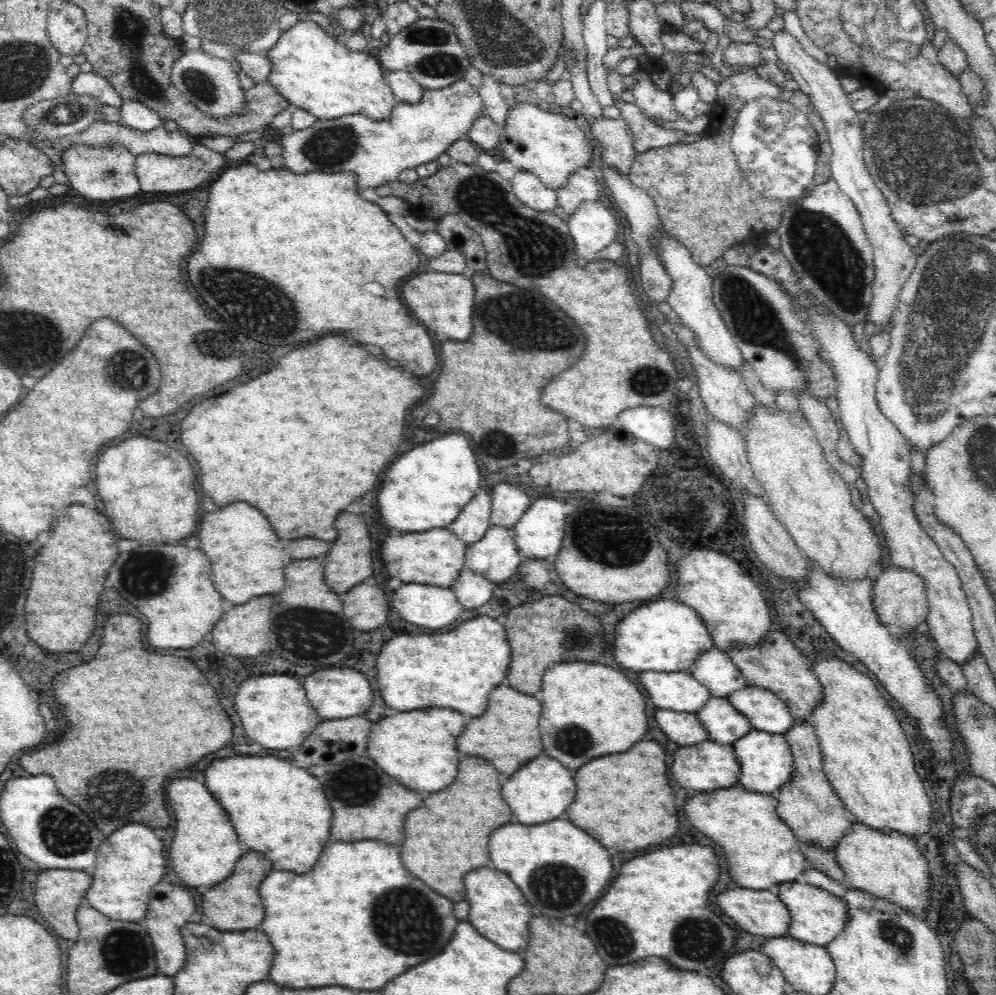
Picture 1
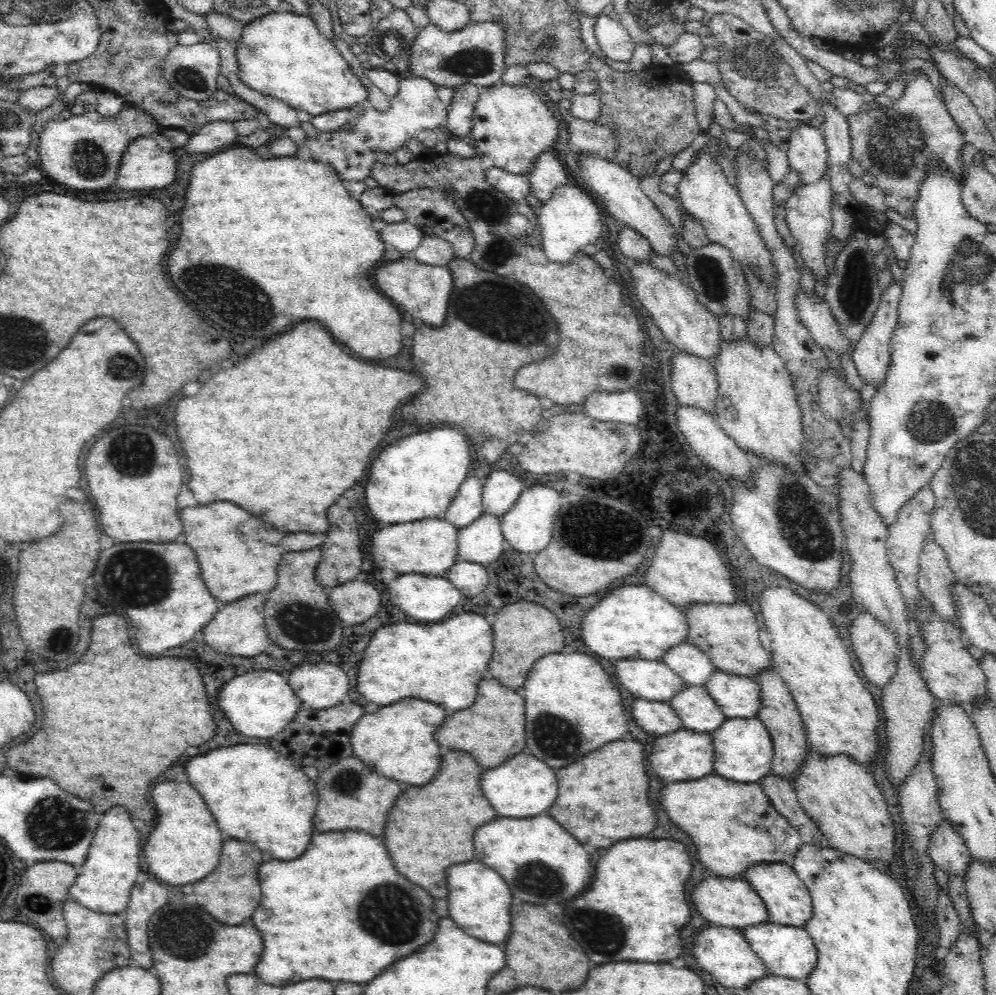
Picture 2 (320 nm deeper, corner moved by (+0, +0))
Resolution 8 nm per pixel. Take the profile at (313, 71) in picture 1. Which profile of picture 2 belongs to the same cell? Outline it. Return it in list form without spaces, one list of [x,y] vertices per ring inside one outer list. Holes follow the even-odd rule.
[[[278,12],[256,18],[253,22],[244,25],[240,40],[233,46],[238,61],[238,72],[236,72],[238,78],[252,90],[278,98],[292,108],[306,110],[308,114],[316,116],[367,104],[368,93],[360,78],[350,71],[351,68],[348,67],[346,59],[318,31],[318,26],[315,26],[313,20],[306,15],[295,12]]]

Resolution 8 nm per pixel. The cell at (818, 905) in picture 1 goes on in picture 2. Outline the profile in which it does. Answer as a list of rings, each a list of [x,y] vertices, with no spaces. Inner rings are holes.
[[[758,862],[750,865],[741,875],[757,892],[766,907],[768,920],[784,926],[803,927],[805,922],[813,916],[813,900],[806,886],[794,873],[794,870],[782,862]]]

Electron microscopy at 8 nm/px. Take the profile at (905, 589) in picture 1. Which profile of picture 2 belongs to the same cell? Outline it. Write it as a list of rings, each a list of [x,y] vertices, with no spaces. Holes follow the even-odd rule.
[[[862,611],[850,626],[849,640],[852,642],[858,664],[864,675],[864,680],[872,686],[882,690],[897,673],[896,662],[898,660],[898,639],[895,632],[889,626],[874,618],[870,611]]]

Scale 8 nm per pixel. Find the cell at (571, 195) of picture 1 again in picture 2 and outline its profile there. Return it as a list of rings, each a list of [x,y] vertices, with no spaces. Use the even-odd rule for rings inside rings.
[[[541,152],[534,158],[533,166],[526,172],[528,186],[531,188],[530,194],[541,202],[546,202],[556,186],[566,185],[566,170],[560,164],[560,158],[554,153],[546,154]]]

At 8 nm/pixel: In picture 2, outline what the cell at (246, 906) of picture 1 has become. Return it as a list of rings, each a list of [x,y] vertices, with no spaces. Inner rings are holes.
[[[228,840],[222,844],[222,858],[218,870],[208,874],[202,882],[194,882],[196,902],[210,913],[218,922],[236,926],[242,924],[260,904],[260,886],[258,886],[258,864],[262,862],[260,850],[252,844]]]

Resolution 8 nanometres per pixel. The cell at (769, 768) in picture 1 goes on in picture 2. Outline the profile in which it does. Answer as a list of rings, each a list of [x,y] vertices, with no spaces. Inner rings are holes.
[[[758,717],[725,719],[714,733],[709,734],[714,748],[714,774],[736,782],[756,782],[768,774],[773,750],[770,733]]]

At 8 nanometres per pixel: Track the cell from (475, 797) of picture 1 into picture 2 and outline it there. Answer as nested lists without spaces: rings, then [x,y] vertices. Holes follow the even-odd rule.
[[[466,752],[444,754],[442,770],[438,770],[434,780],[422,788],[406,788],[386,820],[384,840],[396,870],[410,878],[410,882],[430,890],[436,898],[446,898],[448,894],[444,870],[452,864],[472,860],[472,834],[496,816],[480,790],[480,772],[476,760]]]

